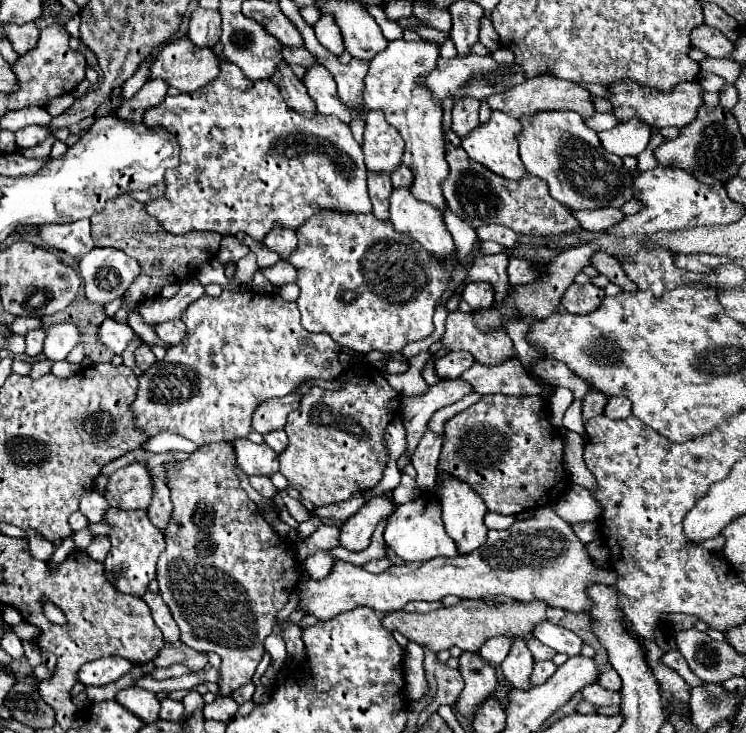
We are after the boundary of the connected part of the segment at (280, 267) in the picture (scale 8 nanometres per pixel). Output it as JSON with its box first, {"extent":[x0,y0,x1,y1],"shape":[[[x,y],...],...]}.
{"extent":[261,259,295,287],"shape":[[[281,259],[279,263],[275,263],[273,267],[269,267],[269,269],[261,269],[261,273],[263,273],[273,285],[277,285],[277,287],[295,281],[295,267],[293,267],[291,263],[287,263],[287,261],[283,261],[283,259]]]}

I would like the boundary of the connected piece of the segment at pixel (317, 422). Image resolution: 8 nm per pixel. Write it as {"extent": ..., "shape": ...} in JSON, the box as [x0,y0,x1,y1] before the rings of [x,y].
{"extent":[279,363,401,507],"shape":[[[355,363],[349,371],[353,373],[347,375],[341,389],[327,391],[321,387],[313,387],[307,395],[303,395],[301,405],[297,407],[297,411],[289,413],[285,425],[289,445],[279,455],[279,471],[287,477],[289,487],[297,489],[299,495],[311,501],[315,507],[345,501],[349,495],[379,483],[387,459],[381,439],[385,427],[391,423],[391,419],[397,417],[401,405],[401,395],[387,383],[387,379],[377,371],[377,367],[369,363]]]}

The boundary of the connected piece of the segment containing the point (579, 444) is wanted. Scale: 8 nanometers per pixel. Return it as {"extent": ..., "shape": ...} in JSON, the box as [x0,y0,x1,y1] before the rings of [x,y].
{"extent":[565,431,597,491],"shape":[[[569,431],[565,435],[565,469],[569,471],[571,479],[577,485],[583,485],[583,487],[595,491],[597,481],[595,481],[595,475],[587,469],[587,465],[583,461],[583,445],[585,445],[585,439],[579,433]]]}

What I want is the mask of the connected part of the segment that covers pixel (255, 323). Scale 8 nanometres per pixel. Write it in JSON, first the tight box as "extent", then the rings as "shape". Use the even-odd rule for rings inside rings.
{"extent":[131,289,341,445],"shape":[[[247,289],[243,293],[239,291],[223,291],[219,297],[209,297],[209,295],[203,295],[201,299],[193,301],[185,313],[183,313],[183,321],[187,325],[187,335],[185,339],[175,345],[175,347],[169,347],[167,349],[167,355],[163,361],[155,361],[143,375],[139,375],[139,389],[137,389],[137,397],[135,401],[131,403],[131,411],[135,415],[135,429],[145,433],[149,439],[159,435],[159,433],[175,433],[179,437],[185,437],[189,441],[193,441],[195,445],[207,445],[207,443],[217,443],[217,441],[233,441],[237,437],[247,437],[249,431],[251,431],[251,415],[253,415],[253,407],[257,407],[257,403],[263,403],[265,399],[271,399],[271,397],[285,397],[289,395],[291,391],[297,389],[297,385],[305,383],[305,381],[311,381],[311,379],[323,379],[323,381],[333,381],[341,371],[341,363],[339,363],[339,345],[331,339],[331,335],[325,335],[325,333],[309,333],[301,327],[299,323],[299,311],[297,311],[297,305],[291,303],[291,301],[285,301],[279,293],[259,293],[255,289]]]}

